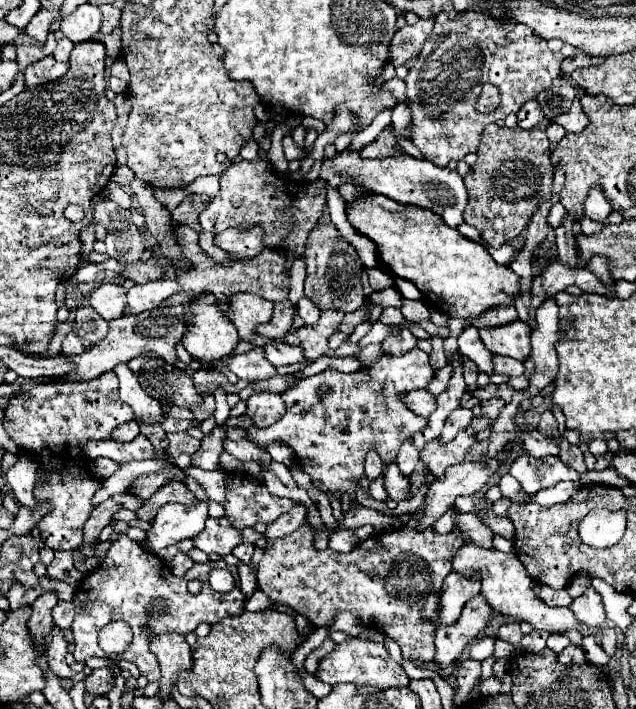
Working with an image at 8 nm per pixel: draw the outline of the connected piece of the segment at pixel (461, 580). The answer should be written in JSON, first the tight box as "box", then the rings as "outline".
{"box":[438,573,480,625],"outline":[[[450,573],[444,579],[440,591],[440,609],[438,609],[438,625],[454,625],[466,605],[468,599],[480,593],[480,581],[474,577],[460,577],[458,573]]]}

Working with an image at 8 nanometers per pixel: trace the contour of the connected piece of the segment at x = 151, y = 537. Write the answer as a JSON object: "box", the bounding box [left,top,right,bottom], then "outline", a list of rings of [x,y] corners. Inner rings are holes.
{"box":[144,501,208,553],"outline":[[[198,501],[198,505],[180,505],[168,503],[158,509],[150,529],[146,531],[144,545],[158,553],[160,549],[178,543],[182,539],[192,539],[204,529],[204,521],[208,517],[208,505]]]}

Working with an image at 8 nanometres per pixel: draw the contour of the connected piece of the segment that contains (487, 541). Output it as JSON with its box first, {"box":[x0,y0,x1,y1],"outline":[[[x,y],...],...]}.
{"box":[454,513,492,549],"outline":[[[460,513],[456,519],[454,519],[454,525],[464,533],[468,535],[472,541],[476,541],[476,545],[480,547],[486,547],[486,549],[492,549],[492,529],[488,529],[480,517],[476,513]]]}

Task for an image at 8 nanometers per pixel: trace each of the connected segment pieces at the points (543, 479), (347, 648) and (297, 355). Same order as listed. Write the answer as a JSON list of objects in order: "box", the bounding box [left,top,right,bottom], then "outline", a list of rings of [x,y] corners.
[{"box":[510,455,580,493],"outline":[[[520,455],[510,467],[510,475],[518,479],[526,493],[538,493],[544,487],[552,487],[560,481],[580,483],[580,473],[564,465],[558,457],[536,459],[532,455]]]},{"box":[316,637,410,691],"outline":[[[346,637],[342,643],[336,643],[334,651],[320,659],[316,677],[328,685],[356,683],[358,687],[370,685],[378,691],[384,691],[388,687],[402,687],[402,685],[408,685],[408,681],[410,681],[410,677],[404,673],[404,669],[388,655],[384,643],[376,643],[376,641],[360,639],[360,637]]]},{"box":[264,341,304,367],"outline":[[[270,341],[264,345],[264,357],[274,365],[274,367],[282,367],[282,365],[294,365],[300,363],[300,359],[304,359],[304,353],[300,347],[292,347],[286,345],[282,341]]]}]

